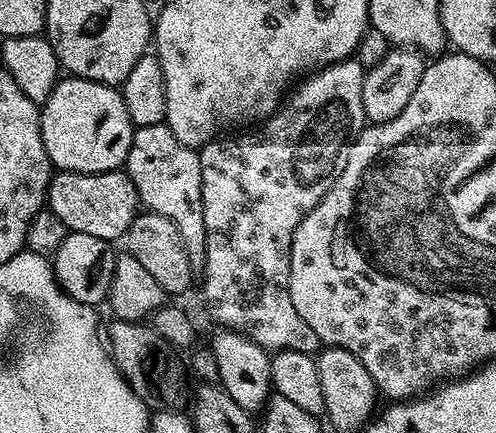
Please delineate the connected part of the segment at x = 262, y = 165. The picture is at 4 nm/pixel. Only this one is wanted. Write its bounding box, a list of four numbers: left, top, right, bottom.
[199,59,366,354]

